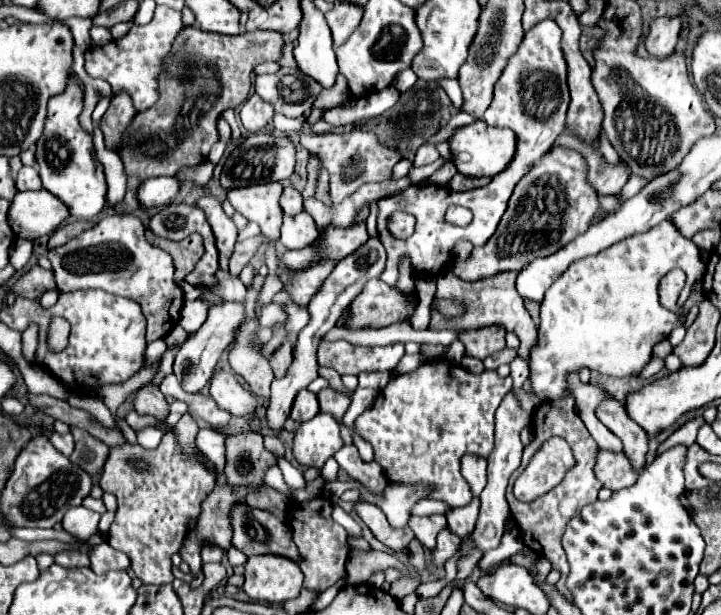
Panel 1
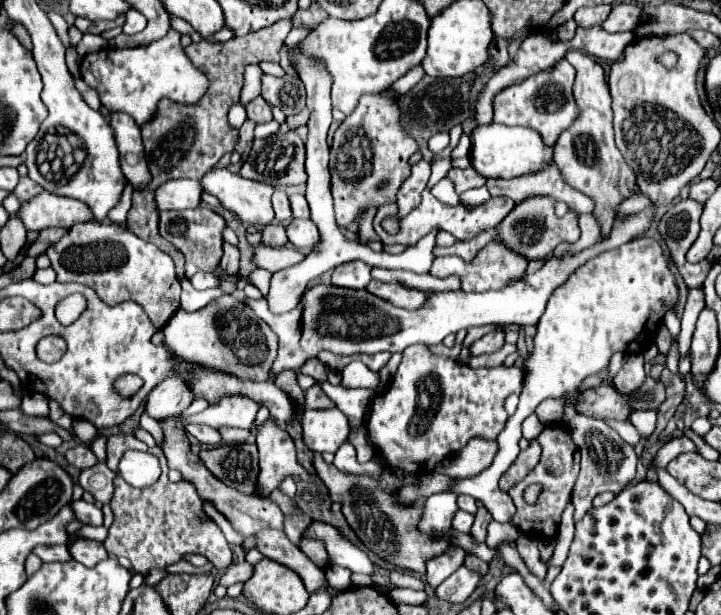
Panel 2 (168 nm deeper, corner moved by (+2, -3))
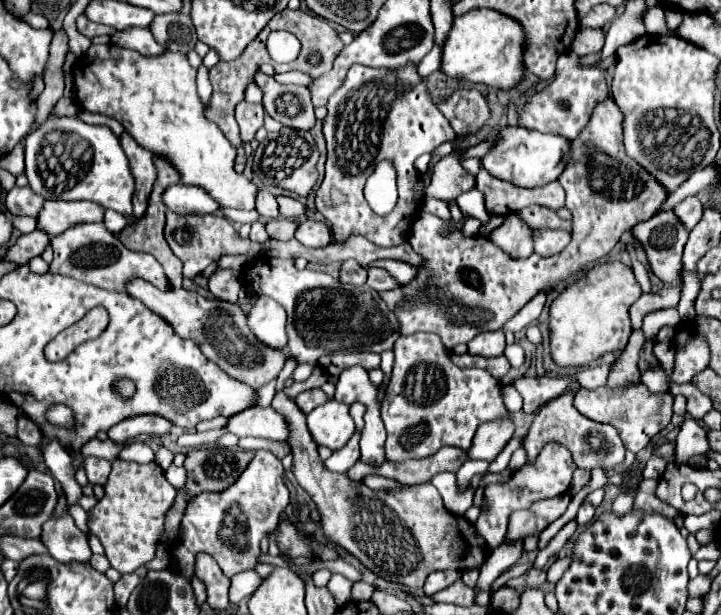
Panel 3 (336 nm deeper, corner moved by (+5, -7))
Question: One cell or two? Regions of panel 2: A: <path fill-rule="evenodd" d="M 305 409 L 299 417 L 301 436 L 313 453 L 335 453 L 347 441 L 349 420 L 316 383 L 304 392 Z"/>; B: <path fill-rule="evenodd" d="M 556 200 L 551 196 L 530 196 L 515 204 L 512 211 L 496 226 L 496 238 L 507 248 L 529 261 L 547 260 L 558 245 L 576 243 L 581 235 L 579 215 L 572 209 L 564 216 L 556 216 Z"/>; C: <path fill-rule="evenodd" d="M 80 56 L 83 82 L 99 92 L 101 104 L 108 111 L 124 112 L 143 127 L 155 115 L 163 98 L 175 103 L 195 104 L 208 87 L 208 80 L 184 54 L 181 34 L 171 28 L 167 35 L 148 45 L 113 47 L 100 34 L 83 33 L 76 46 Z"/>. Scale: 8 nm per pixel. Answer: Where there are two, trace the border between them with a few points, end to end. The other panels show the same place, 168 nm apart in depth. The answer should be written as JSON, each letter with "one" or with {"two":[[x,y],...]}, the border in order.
{"A":{"two":[[334,407],[319,409],[305,409]]},"B":"one","C":{"two":[[110,46],[88,53],[82,60]]}}

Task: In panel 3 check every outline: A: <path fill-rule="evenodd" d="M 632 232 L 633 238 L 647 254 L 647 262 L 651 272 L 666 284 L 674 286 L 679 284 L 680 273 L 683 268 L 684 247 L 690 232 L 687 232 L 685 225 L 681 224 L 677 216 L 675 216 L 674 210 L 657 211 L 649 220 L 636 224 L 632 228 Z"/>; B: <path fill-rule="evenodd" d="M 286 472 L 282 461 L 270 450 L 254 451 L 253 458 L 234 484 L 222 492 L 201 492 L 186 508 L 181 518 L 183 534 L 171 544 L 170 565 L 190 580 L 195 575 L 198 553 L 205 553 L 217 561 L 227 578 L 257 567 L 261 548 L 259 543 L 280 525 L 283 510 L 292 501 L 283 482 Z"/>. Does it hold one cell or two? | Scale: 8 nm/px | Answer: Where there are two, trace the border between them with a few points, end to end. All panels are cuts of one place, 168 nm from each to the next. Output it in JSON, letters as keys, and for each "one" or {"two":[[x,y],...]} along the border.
{"A":"one","B":"one"}

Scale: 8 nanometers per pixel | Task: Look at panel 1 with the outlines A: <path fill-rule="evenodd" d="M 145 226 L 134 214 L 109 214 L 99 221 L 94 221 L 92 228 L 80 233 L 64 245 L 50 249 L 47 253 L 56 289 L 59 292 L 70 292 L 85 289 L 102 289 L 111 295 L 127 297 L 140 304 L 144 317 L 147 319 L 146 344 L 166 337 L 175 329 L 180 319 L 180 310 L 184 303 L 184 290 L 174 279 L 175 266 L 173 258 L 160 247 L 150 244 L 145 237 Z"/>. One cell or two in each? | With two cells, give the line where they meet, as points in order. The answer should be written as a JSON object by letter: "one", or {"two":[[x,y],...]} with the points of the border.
{"A":"one"}

